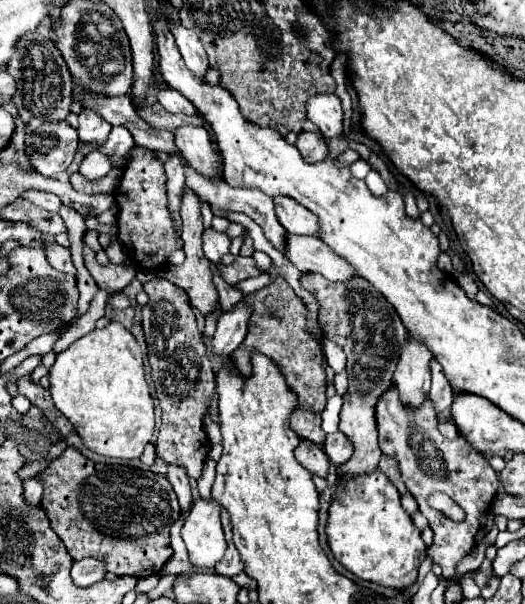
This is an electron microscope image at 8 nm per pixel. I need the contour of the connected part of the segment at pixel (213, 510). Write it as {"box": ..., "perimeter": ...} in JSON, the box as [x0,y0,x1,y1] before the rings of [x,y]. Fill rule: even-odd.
{"box":[181,500,227,570],"perimeter":[[[207,500],[193,502],[181,536],[187,544],[189,562],[197,570],[215,570],[227,552],[227,540],[219,520],[219,504]]]}

